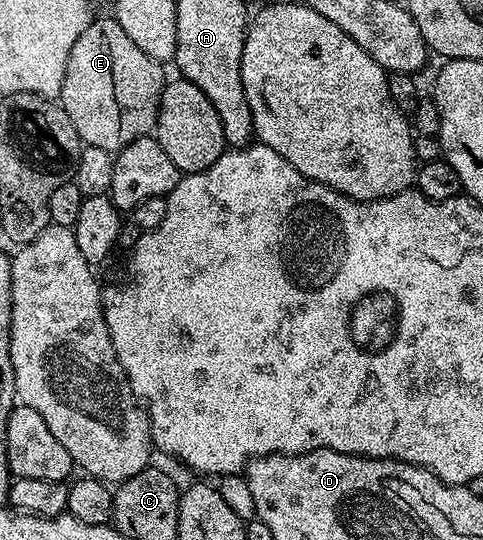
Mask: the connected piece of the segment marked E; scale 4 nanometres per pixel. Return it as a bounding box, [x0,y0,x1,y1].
[60,19,168,154]

